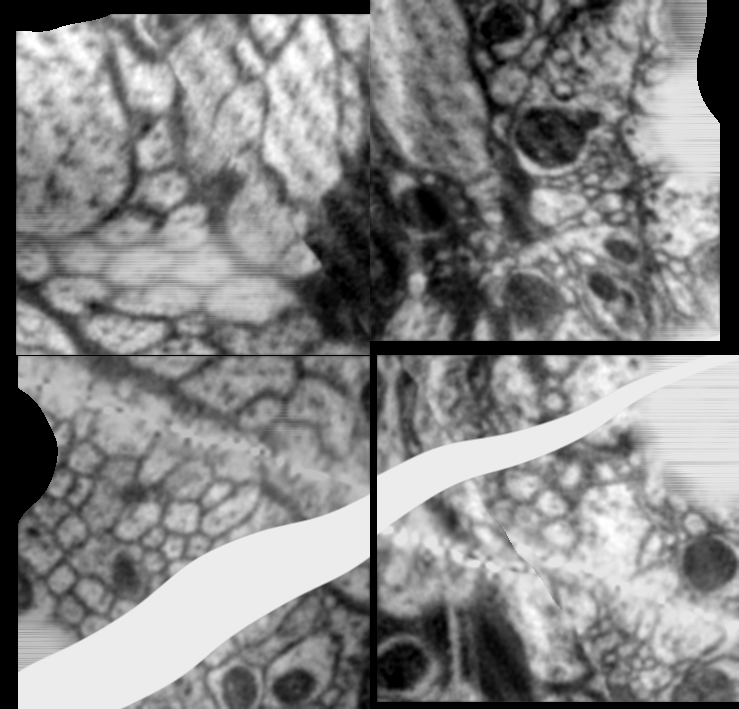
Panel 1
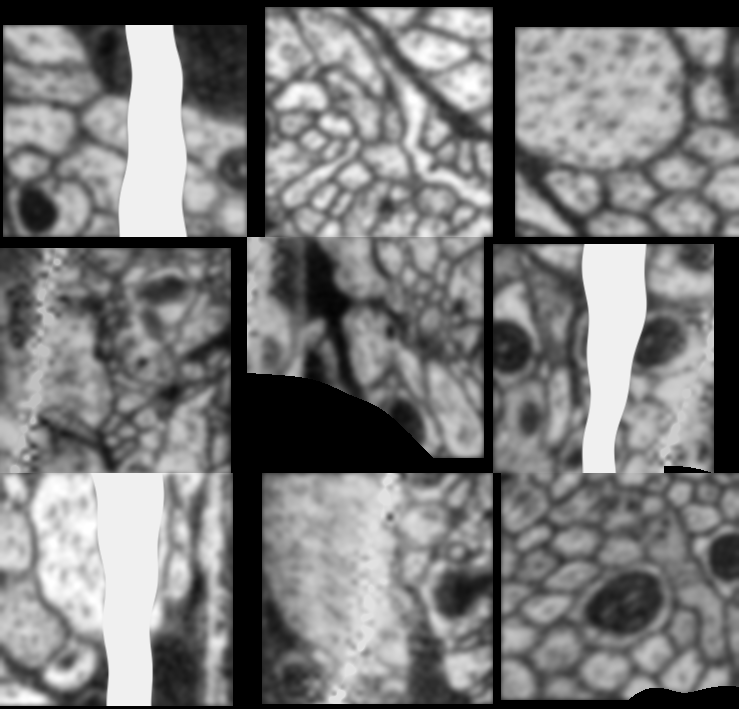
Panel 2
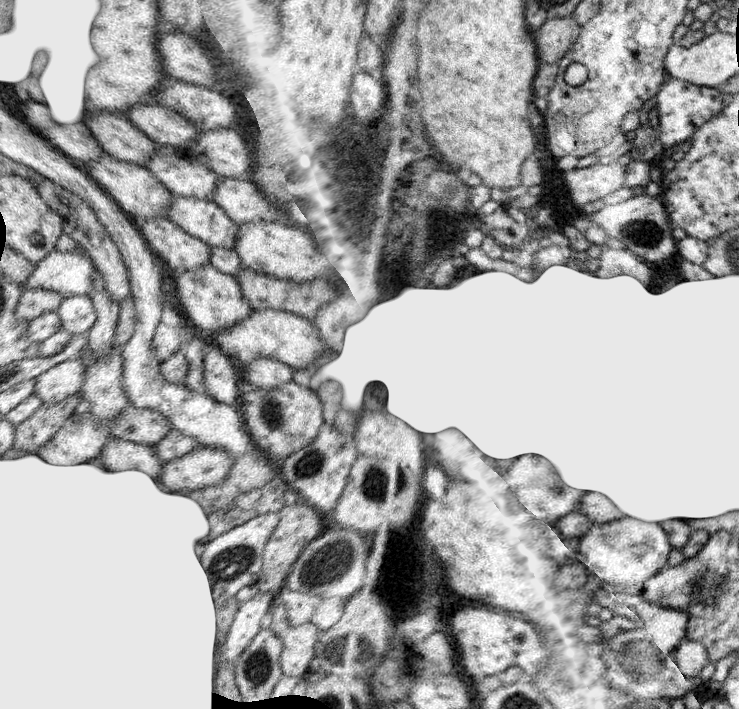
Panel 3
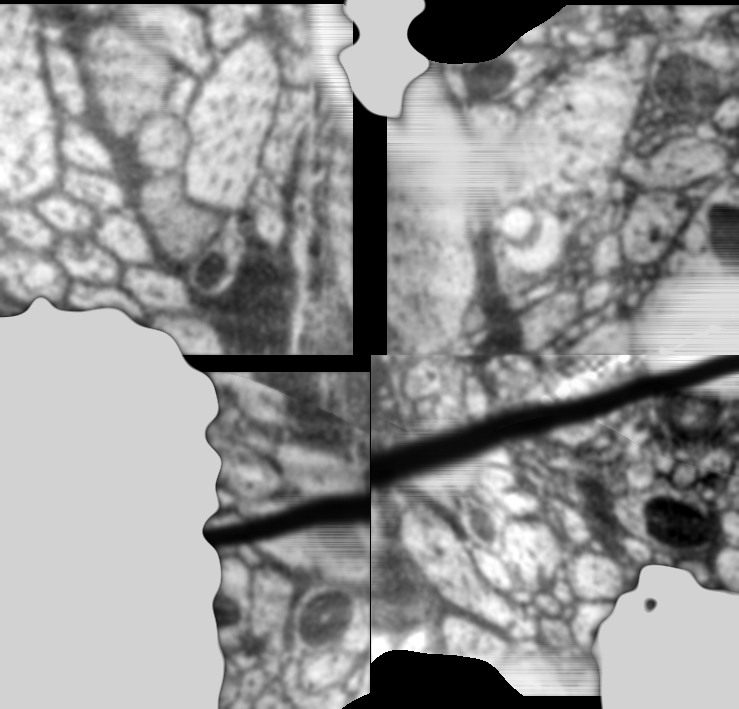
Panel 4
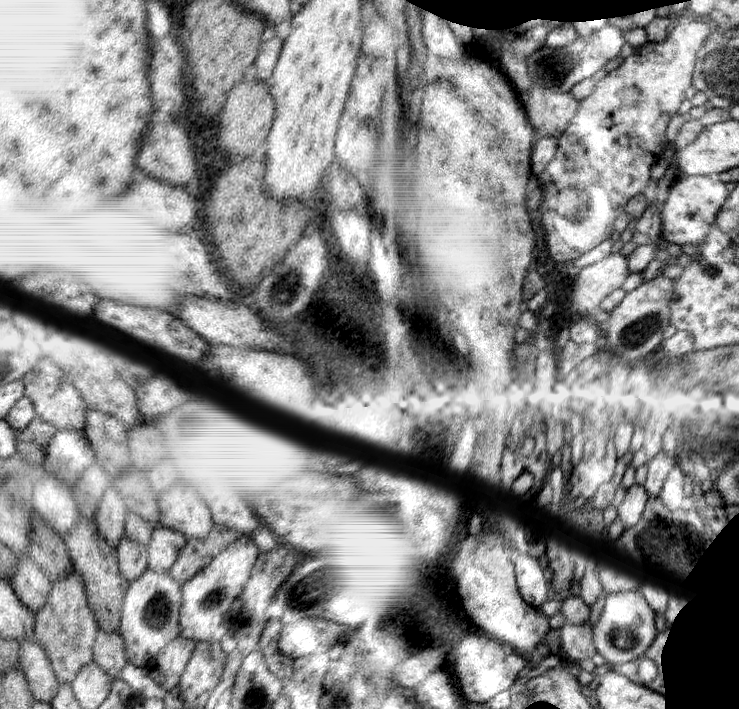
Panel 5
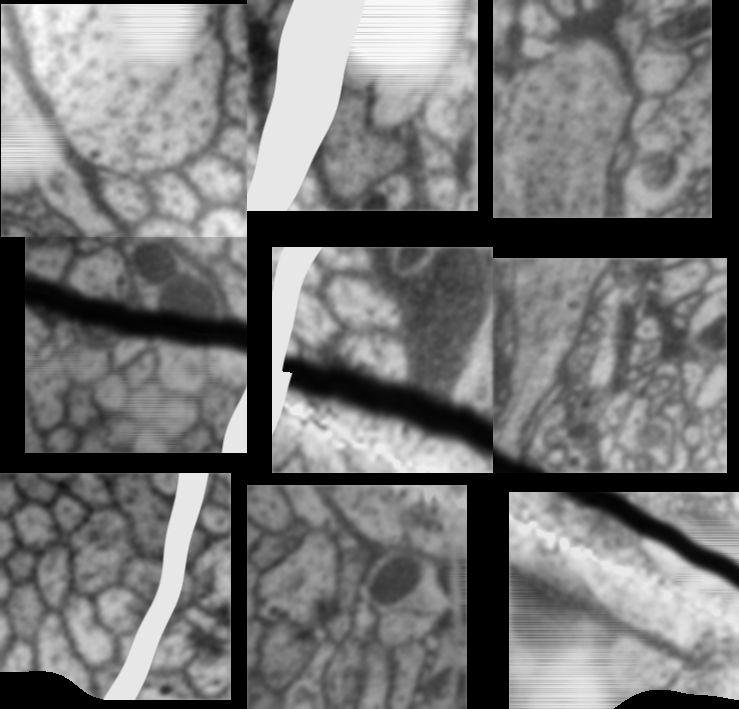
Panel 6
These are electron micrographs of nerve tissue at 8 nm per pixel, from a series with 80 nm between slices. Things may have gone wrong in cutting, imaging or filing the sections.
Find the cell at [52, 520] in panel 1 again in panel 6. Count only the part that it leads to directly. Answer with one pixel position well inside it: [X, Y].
[85, 365]

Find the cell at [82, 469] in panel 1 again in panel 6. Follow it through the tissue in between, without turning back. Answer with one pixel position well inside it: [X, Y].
[180, 366]

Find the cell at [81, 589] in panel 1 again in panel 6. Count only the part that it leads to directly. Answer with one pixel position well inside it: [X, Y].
[102, 448]

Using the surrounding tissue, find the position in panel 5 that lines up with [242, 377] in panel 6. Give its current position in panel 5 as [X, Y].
[125, 424]

